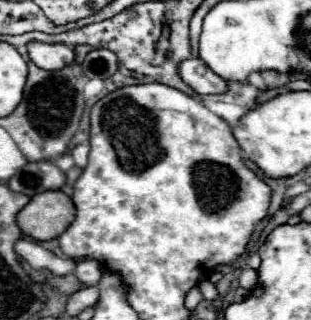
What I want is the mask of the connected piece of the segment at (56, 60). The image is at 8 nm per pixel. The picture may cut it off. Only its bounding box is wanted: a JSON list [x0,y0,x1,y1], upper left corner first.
[26,43,74,71]

